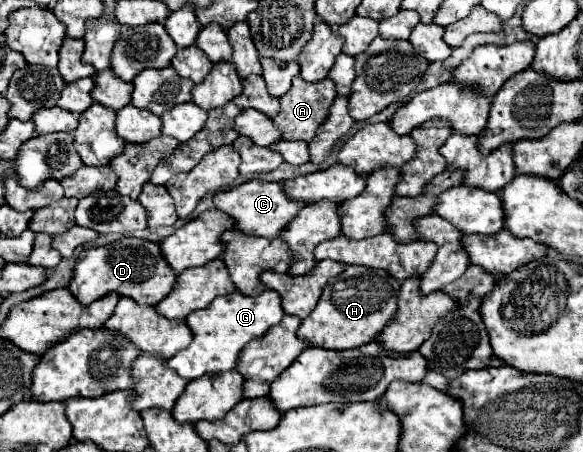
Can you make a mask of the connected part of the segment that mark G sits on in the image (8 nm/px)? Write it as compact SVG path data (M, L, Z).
M263 290L259 296L243 296L241 292L231 292L215 298L207 308L193 310L185 322L193 332L191 344L165 362L167 368L175 370L185 380L195 380L205 374L221 374L233 370L241 350L255 338L261 338L271 326L279 324L283 318L281 298L275 290Z

